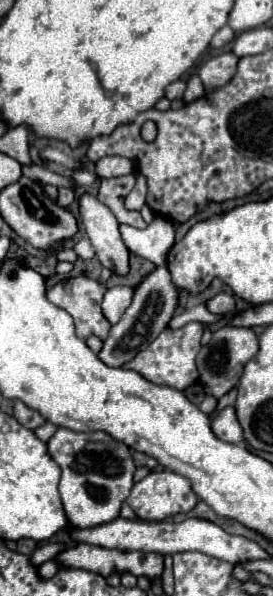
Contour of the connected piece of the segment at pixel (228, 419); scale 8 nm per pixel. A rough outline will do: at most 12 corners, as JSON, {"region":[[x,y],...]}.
{"region":[[225,407],[211,423],[227,443],[243,443],[243,429],[233,407]]}

